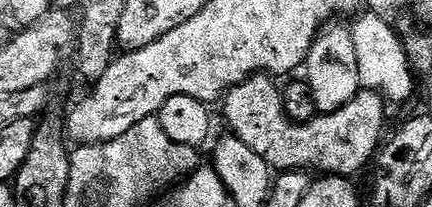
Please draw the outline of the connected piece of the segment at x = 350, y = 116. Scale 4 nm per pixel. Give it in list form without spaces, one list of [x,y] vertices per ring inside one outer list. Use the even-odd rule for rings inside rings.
[[[268,74],[252,75],[229,88],[223,96],[223,104],[228,130],[243,141],[243,145],[255,149],[274,172],[310,171],[353,177],[356,171],[374,162],[385,131],[387,103],[381,92],[362,89],[343,109],[319,113],[306,123],[294,123],[283,109],[279,87],[272,82],[276,83]]]

